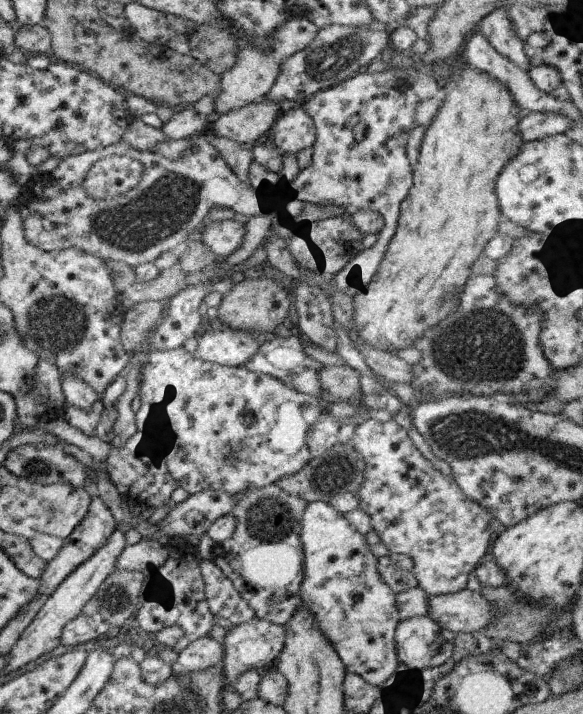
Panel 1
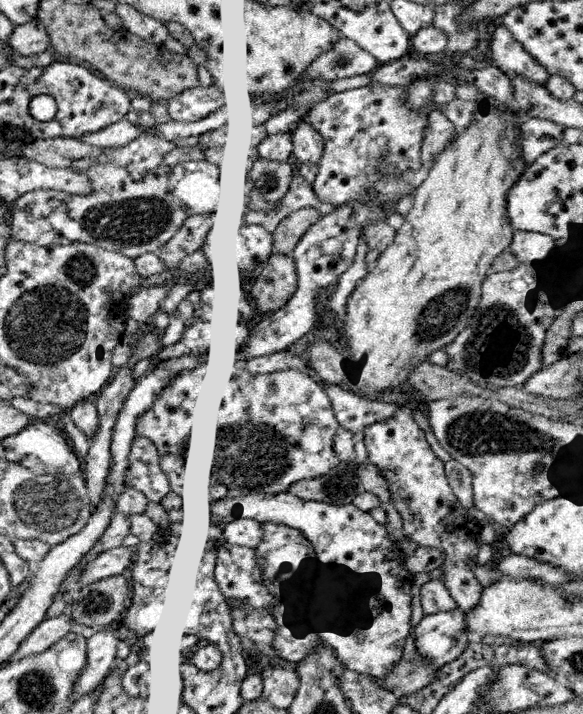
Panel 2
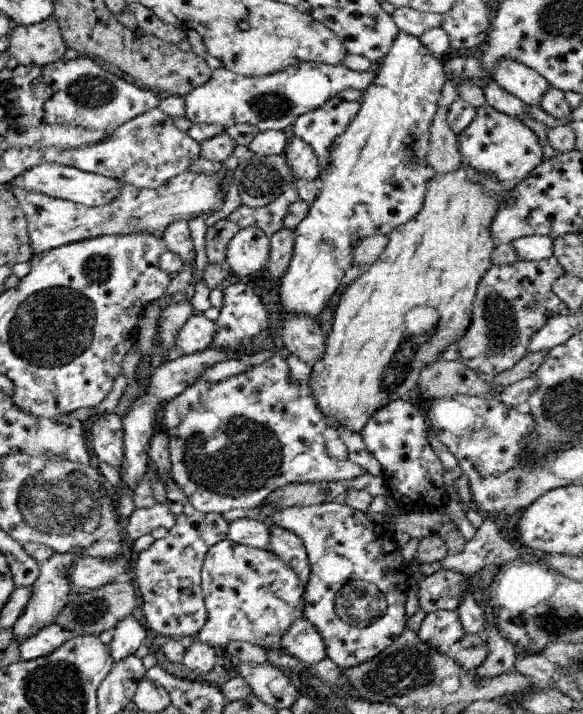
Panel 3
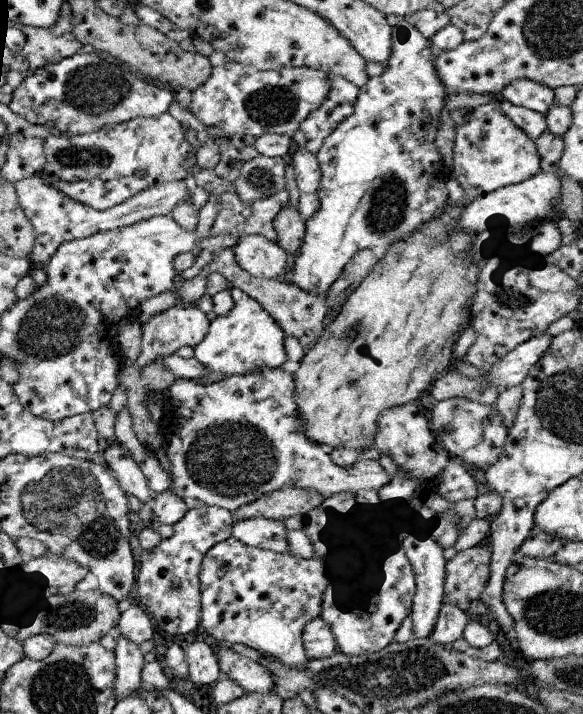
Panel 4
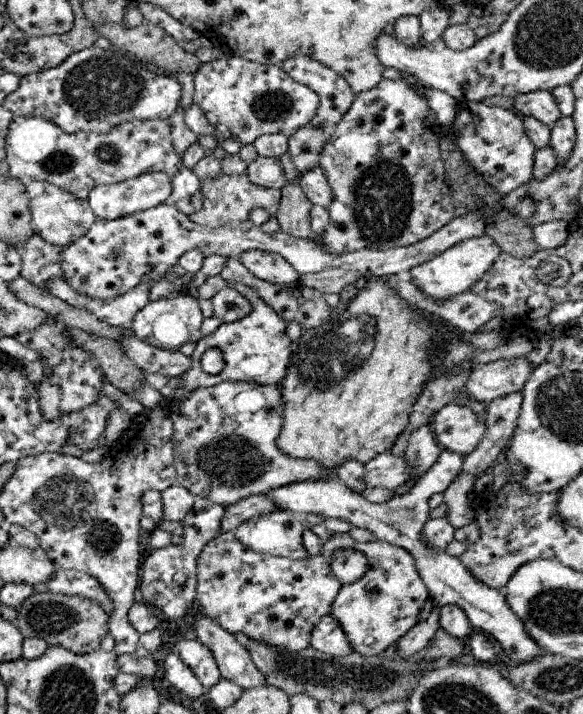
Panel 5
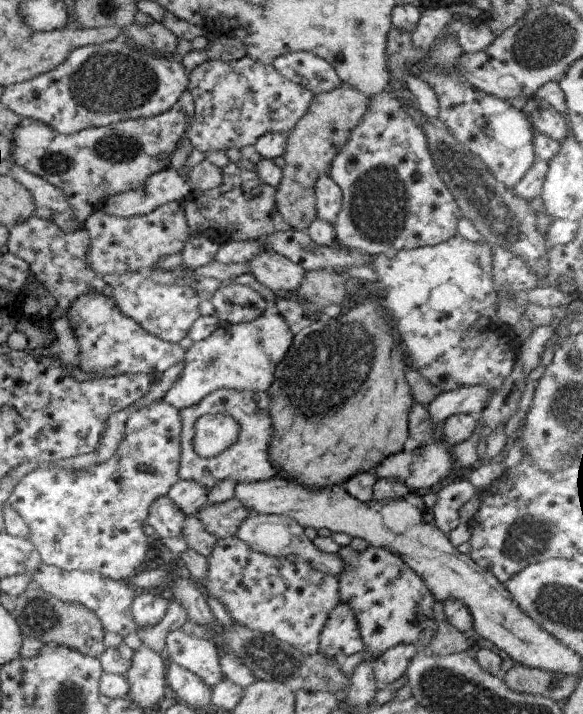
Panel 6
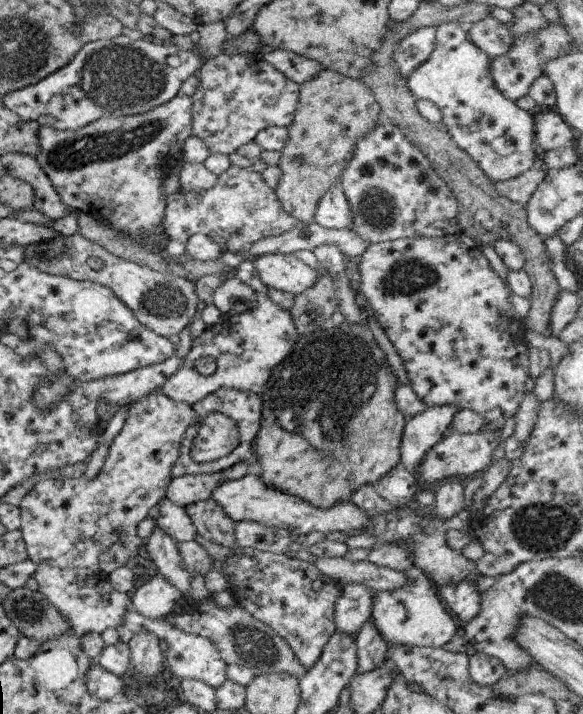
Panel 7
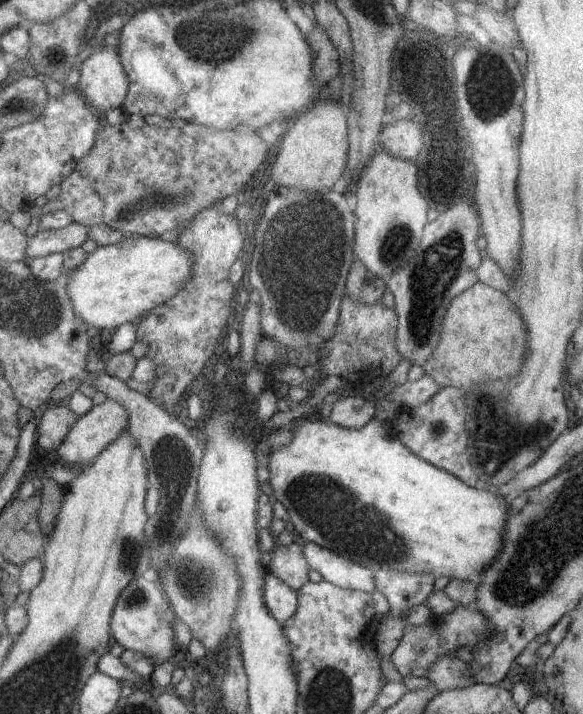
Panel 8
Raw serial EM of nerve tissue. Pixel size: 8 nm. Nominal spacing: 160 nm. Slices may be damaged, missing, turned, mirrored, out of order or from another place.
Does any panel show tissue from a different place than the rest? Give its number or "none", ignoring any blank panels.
8

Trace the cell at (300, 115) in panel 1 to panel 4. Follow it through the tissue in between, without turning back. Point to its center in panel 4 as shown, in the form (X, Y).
(305, 167)

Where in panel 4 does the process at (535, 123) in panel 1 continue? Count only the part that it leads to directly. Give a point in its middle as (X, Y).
(490, 152)

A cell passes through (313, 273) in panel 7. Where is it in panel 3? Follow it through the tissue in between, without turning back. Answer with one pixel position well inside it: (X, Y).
(246, 253)

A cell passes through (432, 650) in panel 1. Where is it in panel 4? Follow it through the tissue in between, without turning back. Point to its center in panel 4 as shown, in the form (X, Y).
(450, 620)

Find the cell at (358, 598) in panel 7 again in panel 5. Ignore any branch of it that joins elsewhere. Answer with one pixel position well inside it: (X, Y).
(326, 635)

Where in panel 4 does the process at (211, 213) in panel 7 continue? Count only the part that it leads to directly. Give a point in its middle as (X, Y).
(233, 218)

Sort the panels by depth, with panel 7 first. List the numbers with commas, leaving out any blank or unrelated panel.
7, 6, 5, 4, 3, 2, 1

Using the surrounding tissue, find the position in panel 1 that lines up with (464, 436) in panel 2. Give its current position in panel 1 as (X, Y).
(456, 435)

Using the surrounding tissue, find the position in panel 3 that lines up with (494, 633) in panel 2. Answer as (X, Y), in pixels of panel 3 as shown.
(483, 632)

